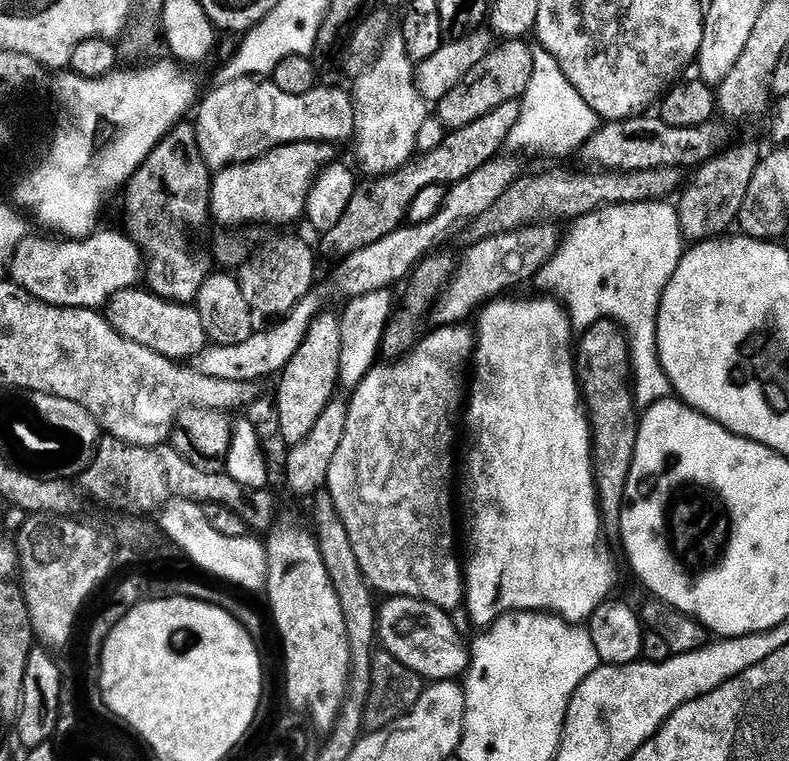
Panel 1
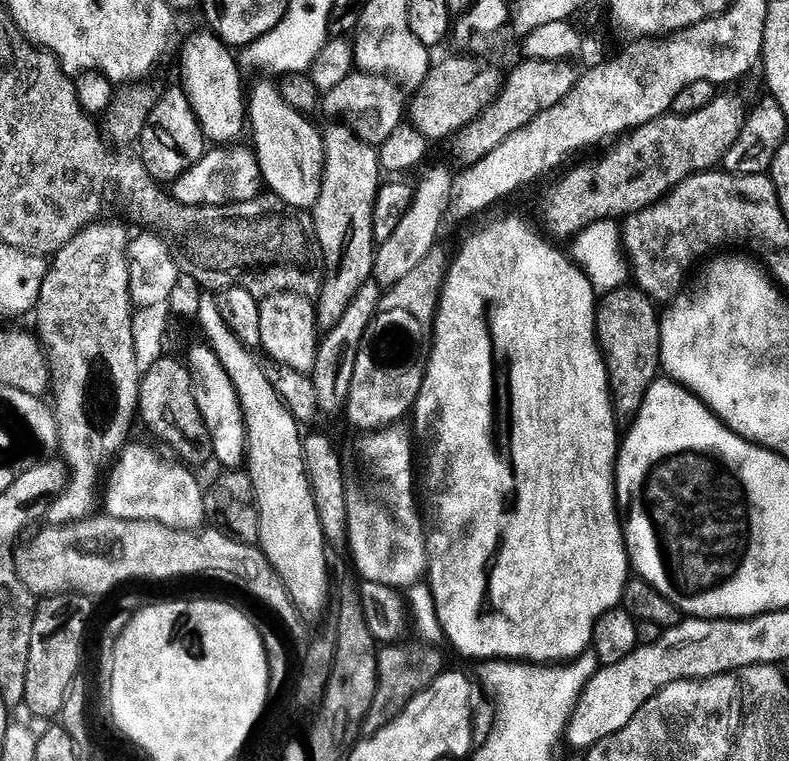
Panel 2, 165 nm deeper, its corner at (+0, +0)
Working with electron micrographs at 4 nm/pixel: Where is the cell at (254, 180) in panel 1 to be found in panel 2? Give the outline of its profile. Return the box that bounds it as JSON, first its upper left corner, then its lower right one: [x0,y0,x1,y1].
[170,146,262,208]

